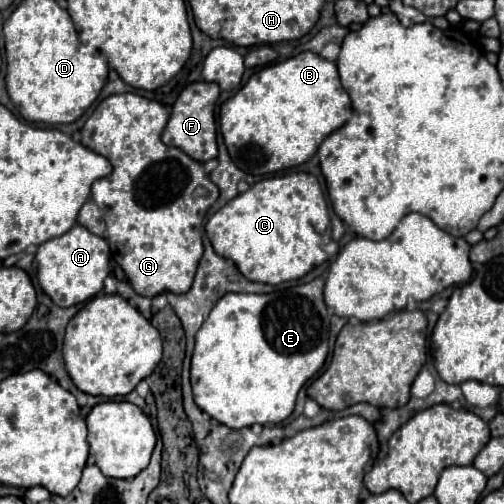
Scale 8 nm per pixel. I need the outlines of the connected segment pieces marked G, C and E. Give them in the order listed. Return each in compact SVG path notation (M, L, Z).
M117 93L103 99L81 129L81 143L109 159L113 165L109 177L93 183L91 199L103 213L113 259L121 265L133 289L143 297L155 297L165 291L181 295L191 289L191 279L195 279L199 259L203 257L203 219L207 209L219 199L219 189L209 179L203 165L177 147L167 147L161 141L161 131L167 121L169 111L159 101L137 93Z
M285 173L251 185L245 193L221 207L205 225L205 233L217 255L231 259L243 277L257 283L285 283L307 275L313 267L327 261L325 245L331 243L329 206L325 203L319 181L309 173Z
M323 279L267 295L223 295L195 335L191 359L193 400L219 423L241 429L253 423L279 423L293 413L299 389L324 366L329 355L329 313L323 303Z

